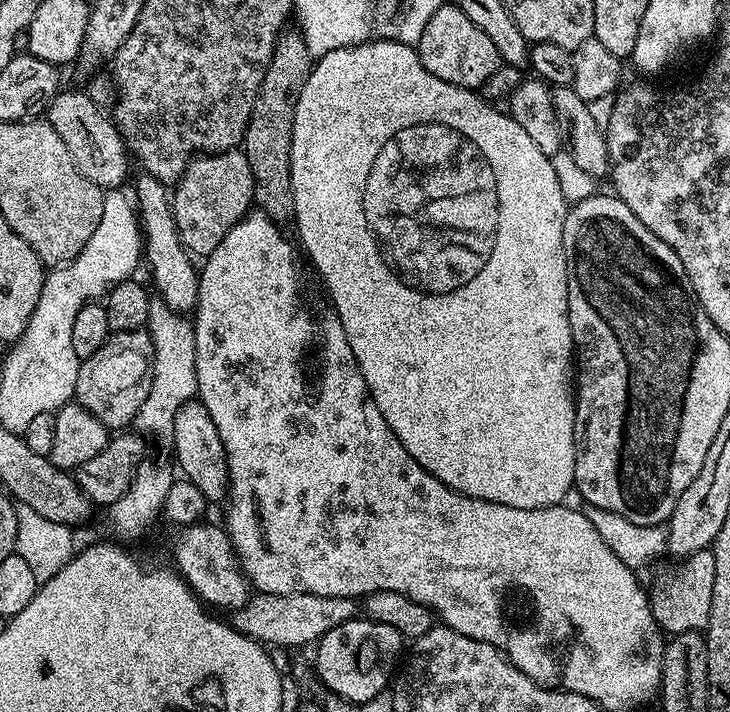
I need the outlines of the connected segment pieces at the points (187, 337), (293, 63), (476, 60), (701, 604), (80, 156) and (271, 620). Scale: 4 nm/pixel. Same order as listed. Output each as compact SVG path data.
M153 299L146 325L154 342L150 394L146 394L146 402L142 402L142 410L134 421L135 427L140 427L137 429L149 437L171 437L174 414L196 396L196 329L183 318L179 311L168 308L162 299Z
M285 30L280 33L274 54L270 58L270 66L266 66L266 78L262 78L262 86L258 86L258 94L254 98L254 110L250 114L250 122L246 126L242 151L246 162L250 162L250 170L254 178L255 207L269 216L275 224L284 226L294 217L294 190L290 180L290 142L292 141L292 123L294 110L298 106L298 94L302 94L302 86L306 78L310 78L314 58L306 46L303 35L299 31Z
M455 2L441 3L440 8L434 10L430 22L426 22L426 30L422 30L418 51L422 66L426 66L434 78L442 78L442 82L450 82L459 88L480 89L502 63L498 46L494 46L494 42L490 42L490 38L458 10Z
M703 548L693 556L683 557L682 562L673 572L664 572L656 580L656 589L651 589L652 613L661 633L700 632L708 624L710 618L710 602L714 591L714 554L711 548Z
M61 90L56 97L48 103L46 123L66 142L66 150L70 150L70 158L74 158L74 166L90 182L99 188L119 189L120 184L128 176L128 162L130 153L124 145L120 131L116 129L113 117L104 113L105 109L92 99L87 91L67 92Z
M266 594L253 595L231 613L230 623L237 632L258 640L265 646L296 650L303 644L315 645L334 626L353 619L358 604L351 596L323 596L322 594Z

